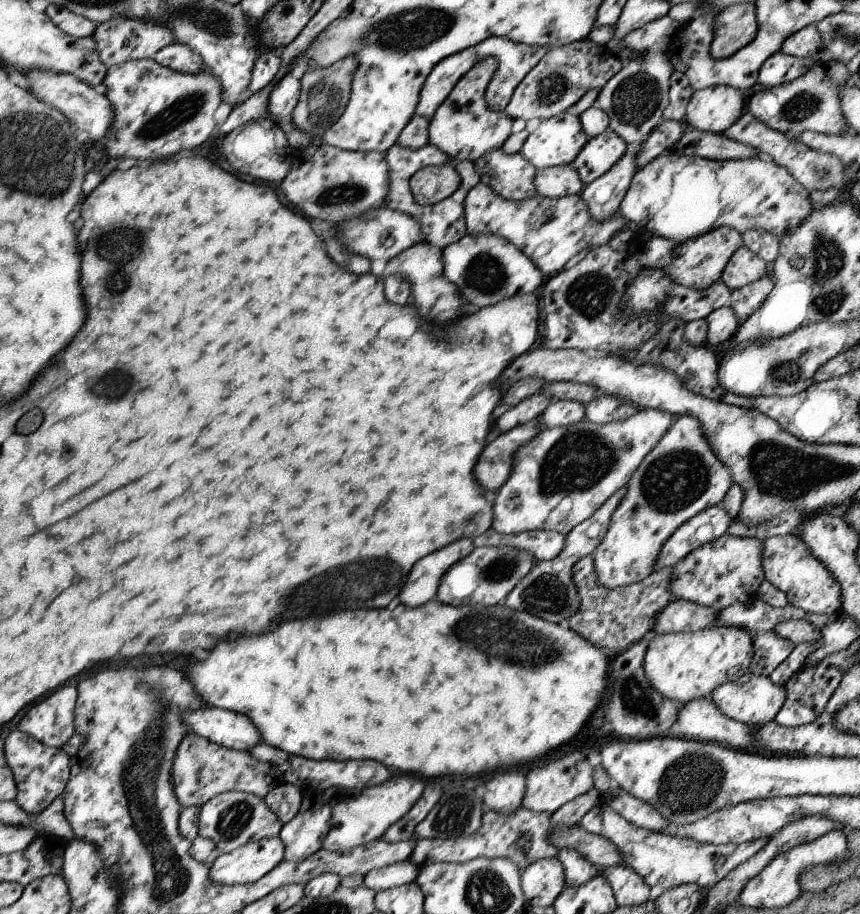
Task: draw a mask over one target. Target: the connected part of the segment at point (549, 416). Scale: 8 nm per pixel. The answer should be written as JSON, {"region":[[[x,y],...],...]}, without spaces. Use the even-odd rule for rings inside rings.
{"region":[[[552,400],[543,410],[538,420],[543,428],[563,427],[585,418],[585,405],[578,401]]]}

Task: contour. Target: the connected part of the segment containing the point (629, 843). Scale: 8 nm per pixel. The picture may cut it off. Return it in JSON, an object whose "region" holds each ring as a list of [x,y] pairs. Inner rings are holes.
{"region":[[[603,801],[587,812],[578,825],[615,844],[619,848],[622,865],[639,874],[650,888],[660,887],[663,890],[690,883],[707,891],[738,865],[759,853],[768,842],[768,839],[758,839],[740,844],[709,845],[662,832],[655,833],[624,820]]]}

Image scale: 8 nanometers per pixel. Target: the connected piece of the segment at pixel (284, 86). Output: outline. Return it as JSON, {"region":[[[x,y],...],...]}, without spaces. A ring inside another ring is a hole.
{"region":[[[286,72],[271,88],[267,98],[267,111],[274,120],[290,118],[294,107],[300,103],[301,81]]]}

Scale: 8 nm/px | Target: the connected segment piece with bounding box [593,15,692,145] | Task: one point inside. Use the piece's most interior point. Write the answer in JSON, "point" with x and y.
{"point":[635,97]}

